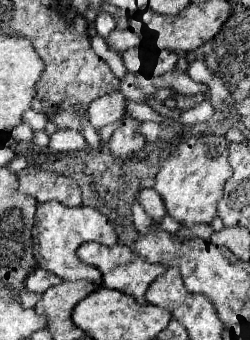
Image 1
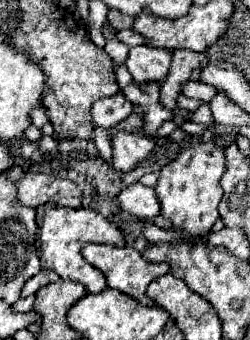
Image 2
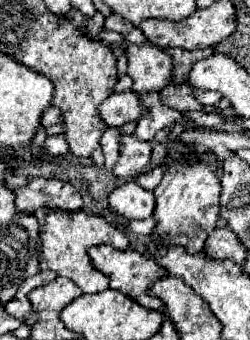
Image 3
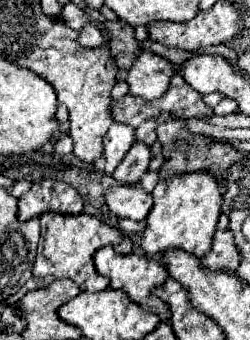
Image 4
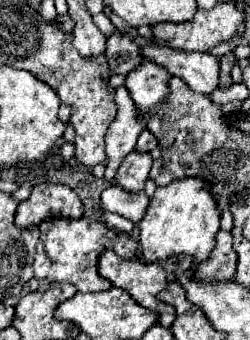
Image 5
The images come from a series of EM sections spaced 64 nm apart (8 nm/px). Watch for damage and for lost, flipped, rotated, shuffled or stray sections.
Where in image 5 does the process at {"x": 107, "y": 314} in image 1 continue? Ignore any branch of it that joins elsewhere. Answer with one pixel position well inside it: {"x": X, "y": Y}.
{"x": 110, "y": 317}

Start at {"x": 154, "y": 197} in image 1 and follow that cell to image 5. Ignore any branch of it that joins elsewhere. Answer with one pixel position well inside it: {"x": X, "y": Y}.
{"x": 130, "y": 205}

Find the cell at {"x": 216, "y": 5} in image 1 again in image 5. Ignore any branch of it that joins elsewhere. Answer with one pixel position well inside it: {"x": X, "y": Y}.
{"x": 219, "y": 25}

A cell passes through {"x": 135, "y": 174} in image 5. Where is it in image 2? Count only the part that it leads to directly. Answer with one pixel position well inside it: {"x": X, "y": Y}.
{"x": 130, "y": 149}

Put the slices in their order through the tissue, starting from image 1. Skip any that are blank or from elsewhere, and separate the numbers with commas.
1, 2, 3, 4, 5

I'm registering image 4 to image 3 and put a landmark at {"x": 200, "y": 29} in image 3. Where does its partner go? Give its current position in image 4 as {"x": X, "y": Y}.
{"x": 200, "y": 29}

